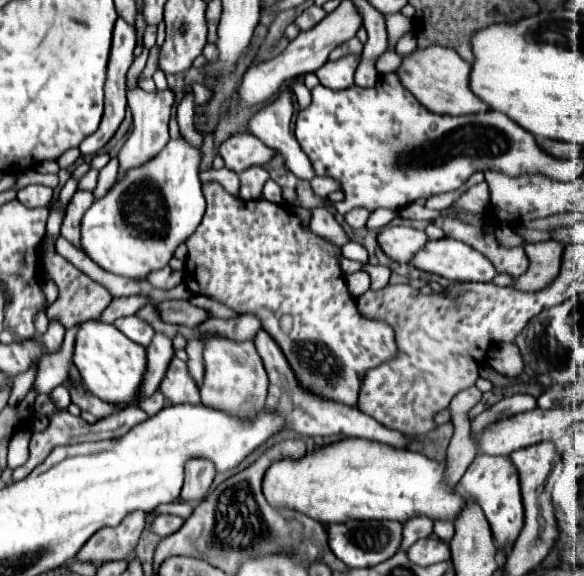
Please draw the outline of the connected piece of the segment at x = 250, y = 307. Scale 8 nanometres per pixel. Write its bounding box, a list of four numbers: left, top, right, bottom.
[185,181,397,407]

